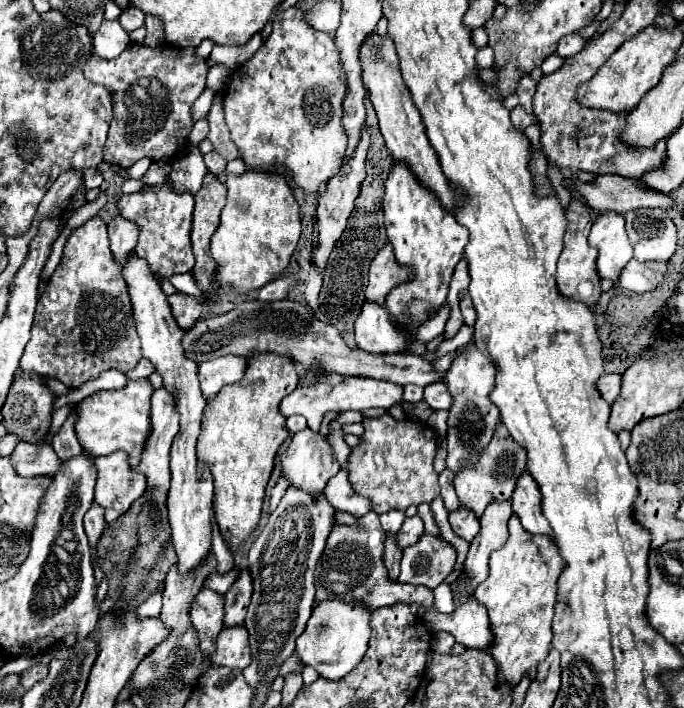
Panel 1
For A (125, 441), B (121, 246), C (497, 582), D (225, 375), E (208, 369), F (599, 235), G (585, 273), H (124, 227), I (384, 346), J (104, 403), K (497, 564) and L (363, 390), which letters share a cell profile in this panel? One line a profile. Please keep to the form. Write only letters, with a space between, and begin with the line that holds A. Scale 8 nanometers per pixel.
A J
B H
C K
D E
F
G
I
L

